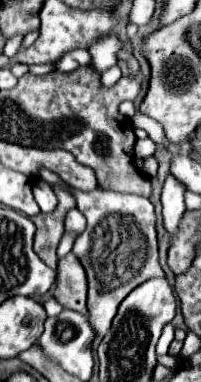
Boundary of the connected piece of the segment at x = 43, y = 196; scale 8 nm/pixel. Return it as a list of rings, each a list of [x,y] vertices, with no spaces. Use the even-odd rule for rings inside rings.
[[[37,181],[33,193],[35,193],[35,199],[37,199],[37,203],[39,203],[41,212],[51,212],[57,207],[57,197],[55,197],[55,193],[53,193],[53,189],[51,189],[49,183]]]

